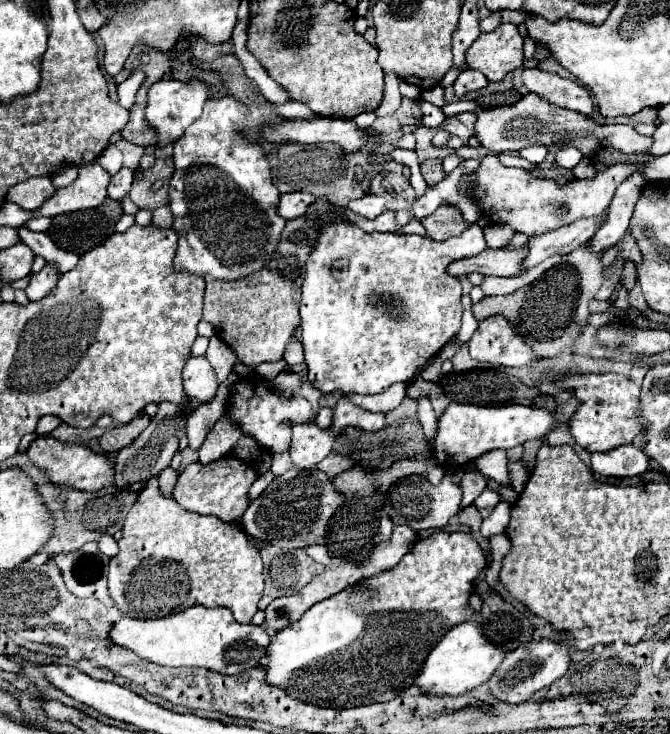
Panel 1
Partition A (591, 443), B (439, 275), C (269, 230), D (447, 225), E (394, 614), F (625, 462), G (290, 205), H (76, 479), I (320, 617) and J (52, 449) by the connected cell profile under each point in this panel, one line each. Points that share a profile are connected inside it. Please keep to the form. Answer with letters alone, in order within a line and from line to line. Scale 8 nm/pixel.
A
B
C
D
E I
F
G
H J

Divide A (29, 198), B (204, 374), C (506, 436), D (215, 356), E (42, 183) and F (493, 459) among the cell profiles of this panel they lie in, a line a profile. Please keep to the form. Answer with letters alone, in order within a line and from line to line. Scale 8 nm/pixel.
A E
B
C
D
F

